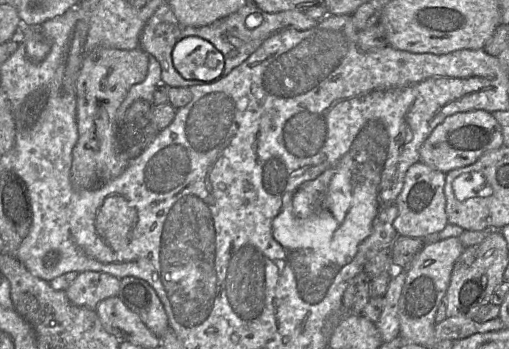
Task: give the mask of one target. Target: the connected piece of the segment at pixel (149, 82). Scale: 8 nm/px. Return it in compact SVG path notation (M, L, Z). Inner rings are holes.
M148 55L148 59L149 65L146 78L142 82L135 84L130 88L125 99L117 110L116 121L118 126L123 122L127 110L135 101L146 100L152 102L154 91L161 83L160 63L151 55Z

